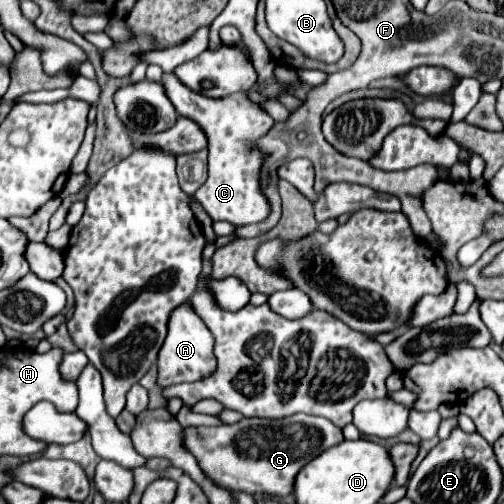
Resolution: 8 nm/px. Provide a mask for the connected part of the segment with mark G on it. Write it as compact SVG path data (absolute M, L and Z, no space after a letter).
M294 414L280 420L242 418L236 424L184 428L184 448L196 456L200 470L218 486L252 496L292 494L300 468L342 440L344 436L338 426L310 414Z

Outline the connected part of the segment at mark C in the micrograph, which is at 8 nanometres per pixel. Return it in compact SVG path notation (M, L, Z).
M164 74L162 84L176 112L198 122L208 138L208 180L196 190L192 198L202 204L212 220L226 220L236 226L266 220L270 214L270 202L262 192L260 172L268 154L260 154L260 148L256 148L254 142L270 132L270 128L274 126L274 118L248 98L250 92L260 92L260 84L256 84L248 92L232 94L218 100L184 88L184 84L174 74Z

